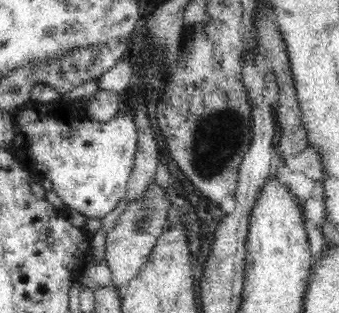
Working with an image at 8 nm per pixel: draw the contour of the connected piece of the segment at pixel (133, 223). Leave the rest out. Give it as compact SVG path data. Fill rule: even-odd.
M155 180L149 182L145 192L137 199L127 203L117 224L106 230L105 261L111 272L111 283L119 289L126 288L128 282L139 274L146 258L151 255L154 246L163 232L167 222L167 210L171 208L171 200Z

